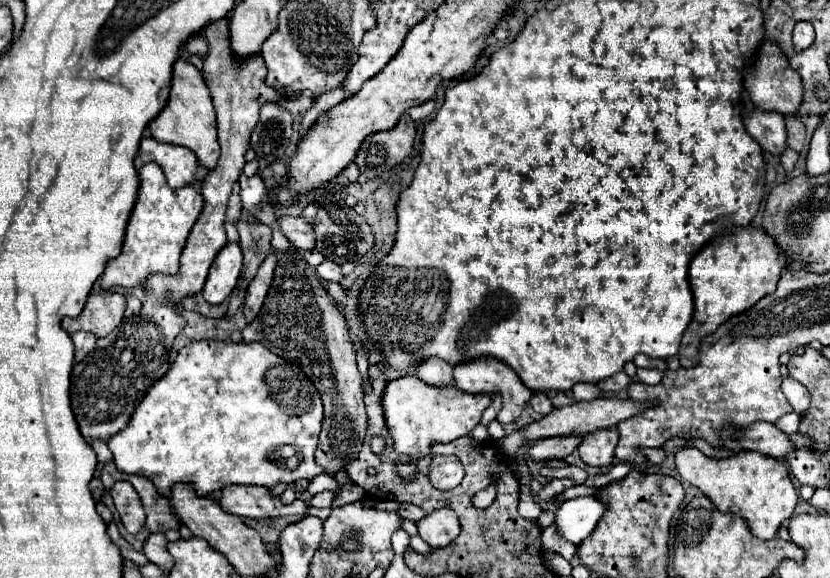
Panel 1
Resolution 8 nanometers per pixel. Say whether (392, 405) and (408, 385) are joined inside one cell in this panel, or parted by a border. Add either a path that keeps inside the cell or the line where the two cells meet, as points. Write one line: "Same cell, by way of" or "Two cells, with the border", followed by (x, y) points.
Same cell, by way of (399, 395)

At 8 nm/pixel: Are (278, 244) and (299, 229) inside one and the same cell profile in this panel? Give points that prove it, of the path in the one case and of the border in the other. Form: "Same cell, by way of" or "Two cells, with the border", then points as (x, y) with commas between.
Two cells, with the border (274, 227), (277, 227), (278, 231), (281, 231), (287, 237), (287, 240), (289, 240), (289, 242), (294, 246), (295, 251)

